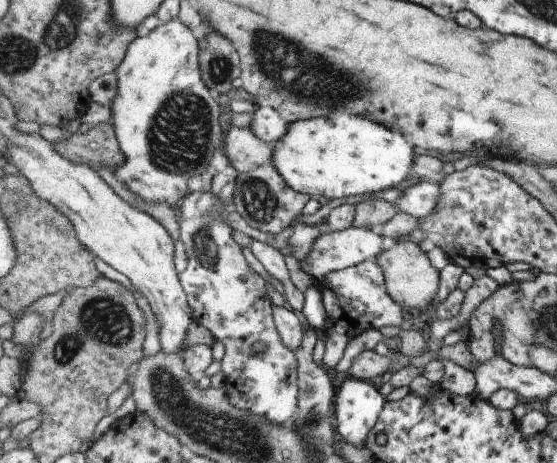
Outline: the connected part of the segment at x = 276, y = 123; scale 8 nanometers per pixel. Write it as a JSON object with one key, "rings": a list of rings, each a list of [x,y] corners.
{"rings":[[[263,106],[253,113],[252,123],[249,128],[252,128],[256,136],[262,141],[275,145],[286,137],[291,125],[292,124],[288,120],[285,120],[274,108]]]}

